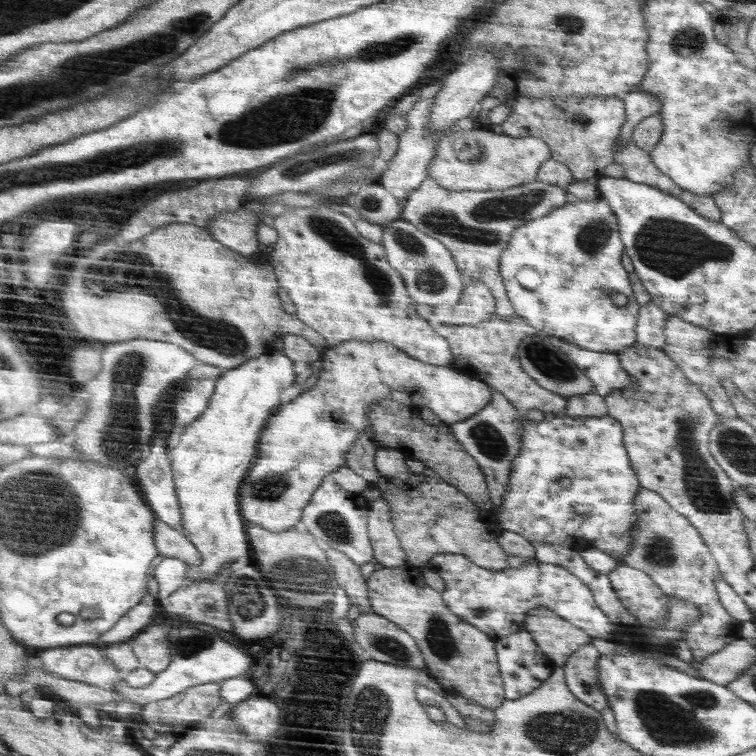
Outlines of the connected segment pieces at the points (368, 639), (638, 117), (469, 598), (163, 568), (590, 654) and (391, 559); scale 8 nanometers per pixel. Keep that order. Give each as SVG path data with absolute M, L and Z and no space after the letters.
M372 612L361 614L352 622L352 630L354 630L357 649L365 657L404 667L425 668L425 658L422 656L421 649L418 648L417 641L386 617Z
M632 91L622 95L625 103L626 116L625 126L622 128L621 136L618 138L616 150L621 150L626 143L630 143L634 132L634 127L642 122L644 118L650 115L656 115L660 112L662 101L648 91Z
M444 553L430 558L427 566L444 580L445 589L441 595L450 611L494 638L500 639L525 630L526 616L536 608L556 612L593 638L608 641L619 631L618 626L611 623L596 605L590 588L562 565L537 561L521 568L492 571L482 568L467 556Z
M163 557L154 569L154 578L158 581L159 597L163 599L184 587L187 583L188 564L177 558Z
M586 642L569 656L569 660L566 660L566 664L562 667L565 670L569 692L584 704L600 712L607 728L611 730L611 734L616 736L614 712L609 706L602 683L598 679L599 655L596 646L592 646L592 642Z
M387 498L370 503L367 530L374 550L374 559L386 568L396 568L407 562L407 556L392 524L392 508Z

